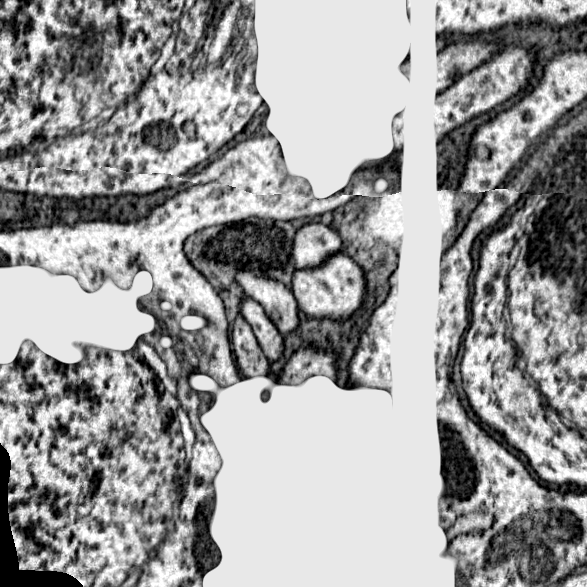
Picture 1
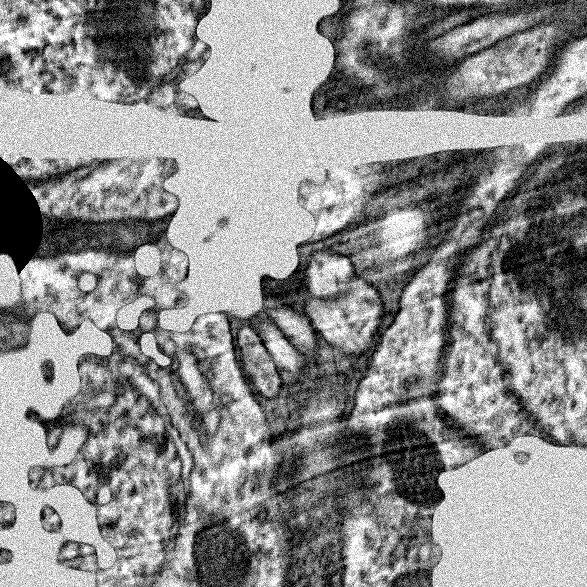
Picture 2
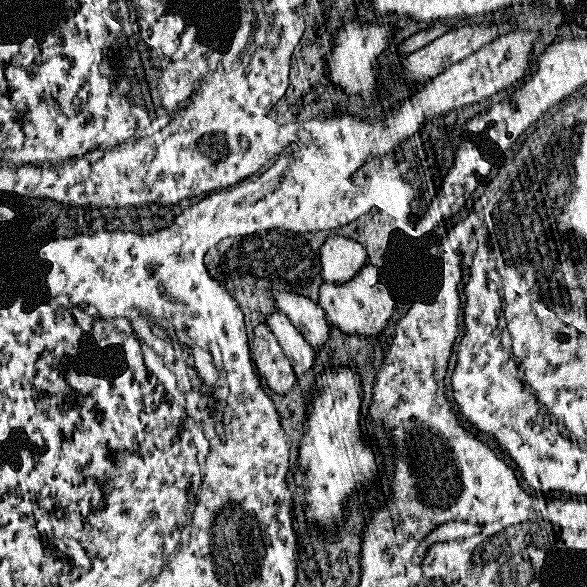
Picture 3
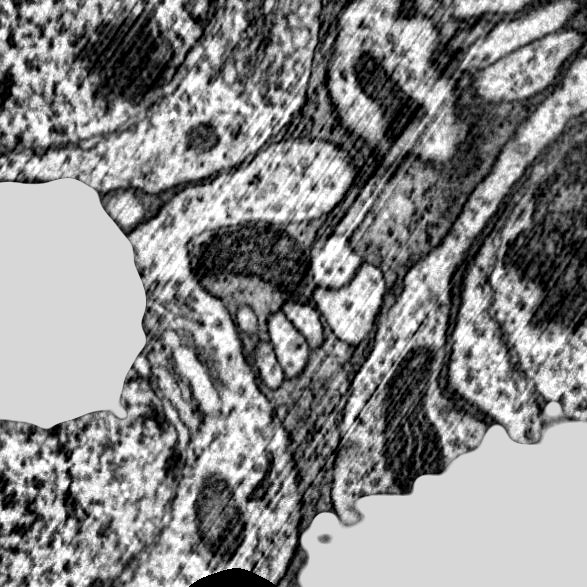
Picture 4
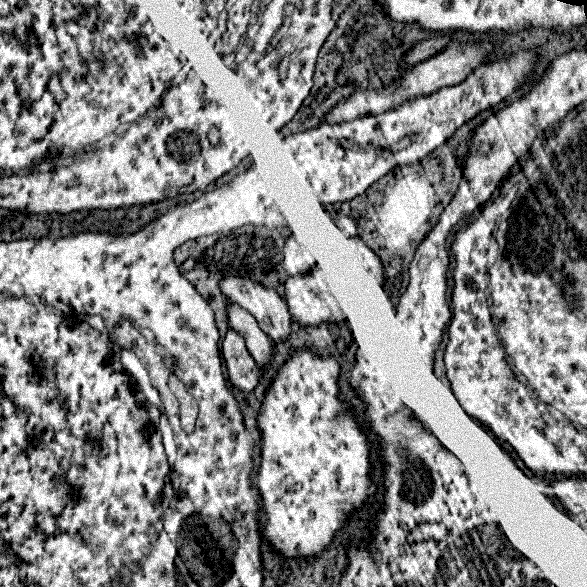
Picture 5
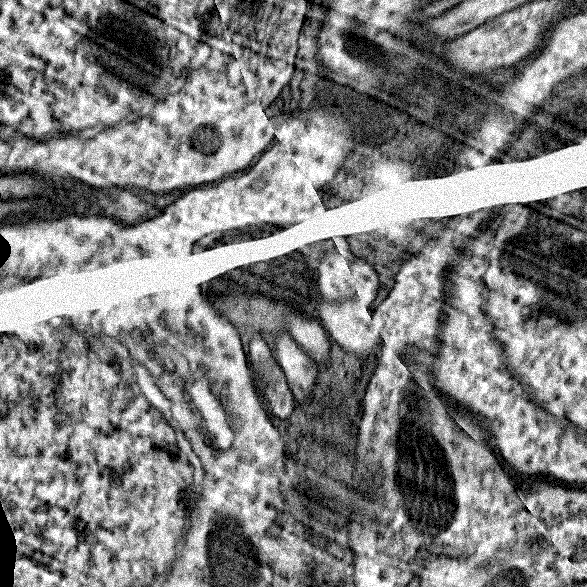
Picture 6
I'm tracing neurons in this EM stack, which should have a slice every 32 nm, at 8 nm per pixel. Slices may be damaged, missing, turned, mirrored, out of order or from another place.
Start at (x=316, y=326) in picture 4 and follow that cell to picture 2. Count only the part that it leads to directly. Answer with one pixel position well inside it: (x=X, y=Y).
(x=296, y=327)

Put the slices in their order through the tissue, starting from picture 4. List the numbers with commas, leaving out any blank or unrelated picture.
4, 6, 2, 3, 1, 5

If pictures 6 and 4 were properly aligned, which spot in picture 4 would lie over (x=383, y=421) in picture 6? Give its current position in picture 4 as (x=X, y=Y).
(x=373, y=399)

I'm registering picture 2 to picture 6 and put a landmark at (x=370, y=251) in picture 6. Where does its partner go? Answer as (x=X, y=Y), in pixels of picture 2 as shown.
(x=375, y=271)

